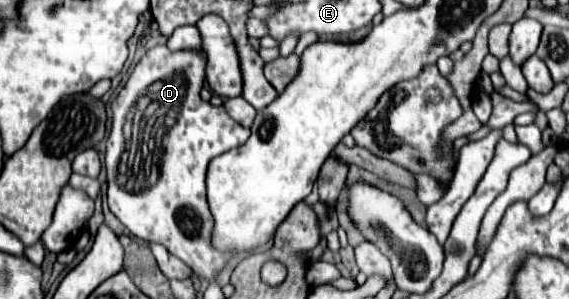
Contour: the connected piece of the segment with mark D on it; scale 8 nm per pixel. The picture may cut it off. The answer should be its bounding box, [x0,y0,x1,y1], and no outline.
[106,46,250,280]

